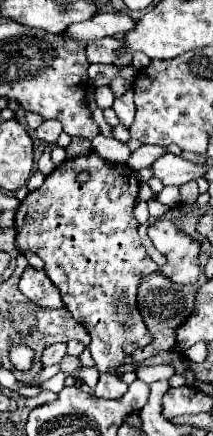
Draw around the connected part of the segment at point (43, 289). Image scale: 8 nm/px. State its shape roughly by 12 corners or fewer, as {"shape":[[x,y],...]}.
{"shape":[[27,267],[19,291],[43,309],[63,307],[41,269]]}

